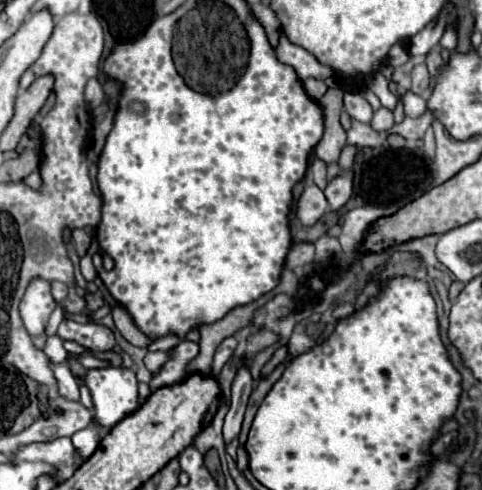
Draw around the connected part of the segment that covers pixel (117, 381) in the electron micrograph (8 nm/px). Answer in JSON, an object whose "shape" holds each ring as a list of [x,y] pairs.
{"shape":[[[87,369],[85,385],[89,387],[95,403],[95,421],[103,431],[109,431],[139,407],[139,381],[135,379],[133,369]]]}

